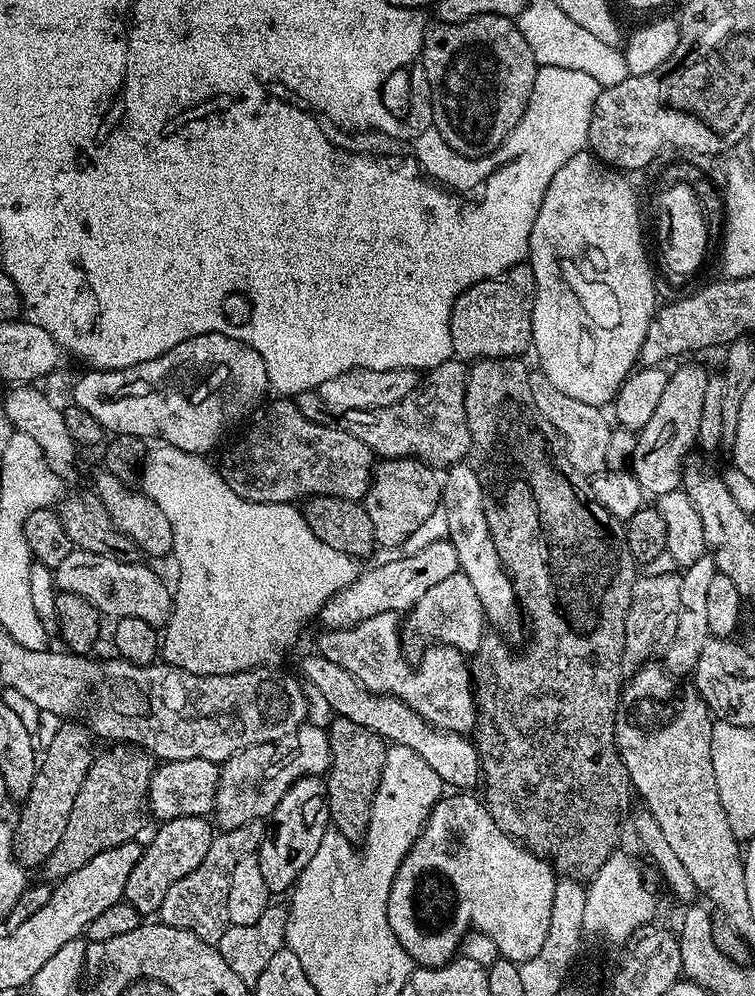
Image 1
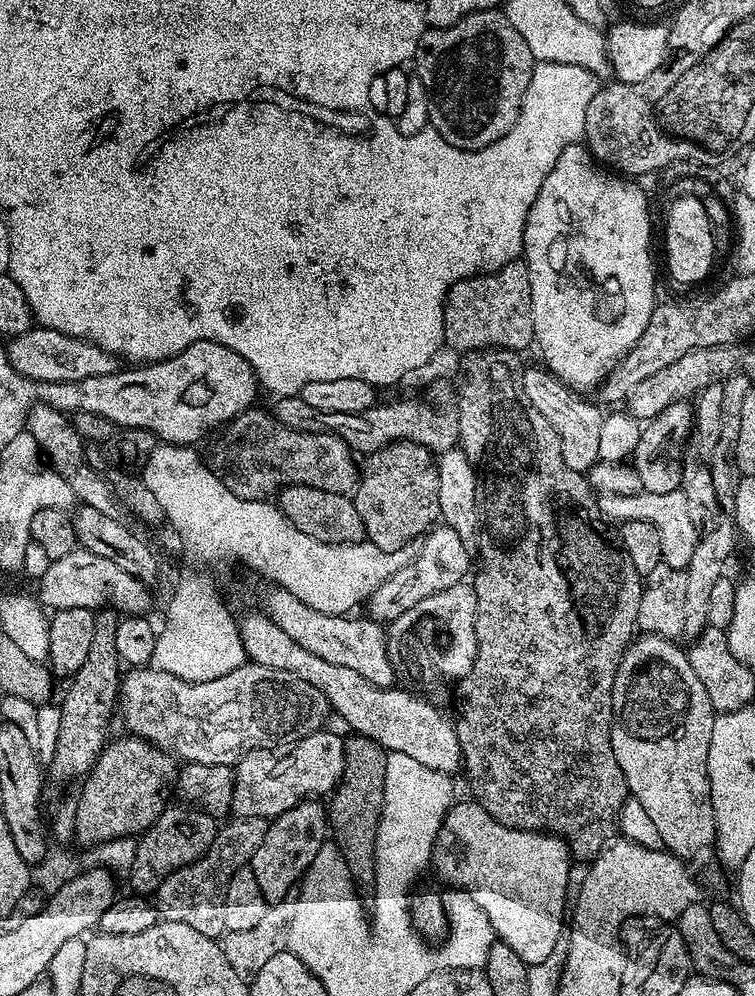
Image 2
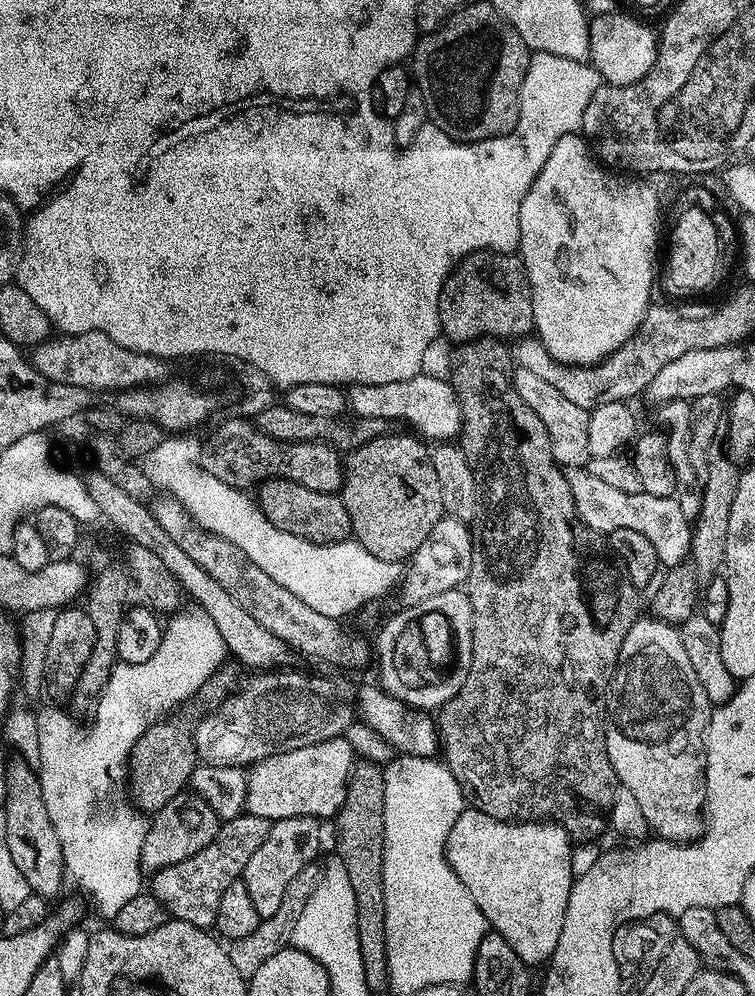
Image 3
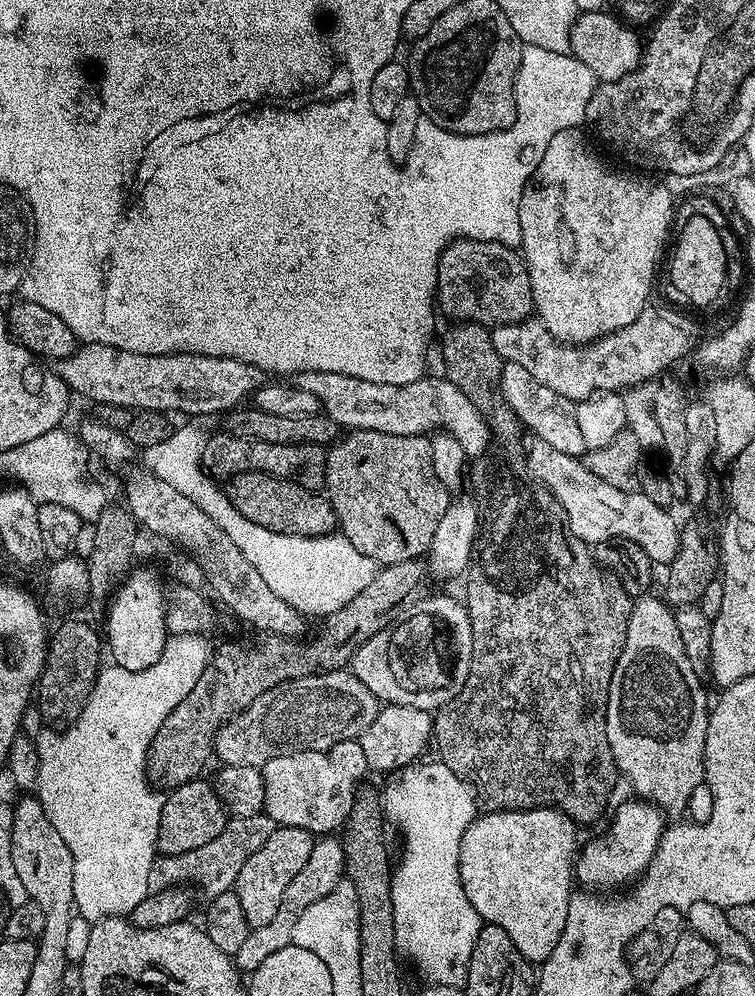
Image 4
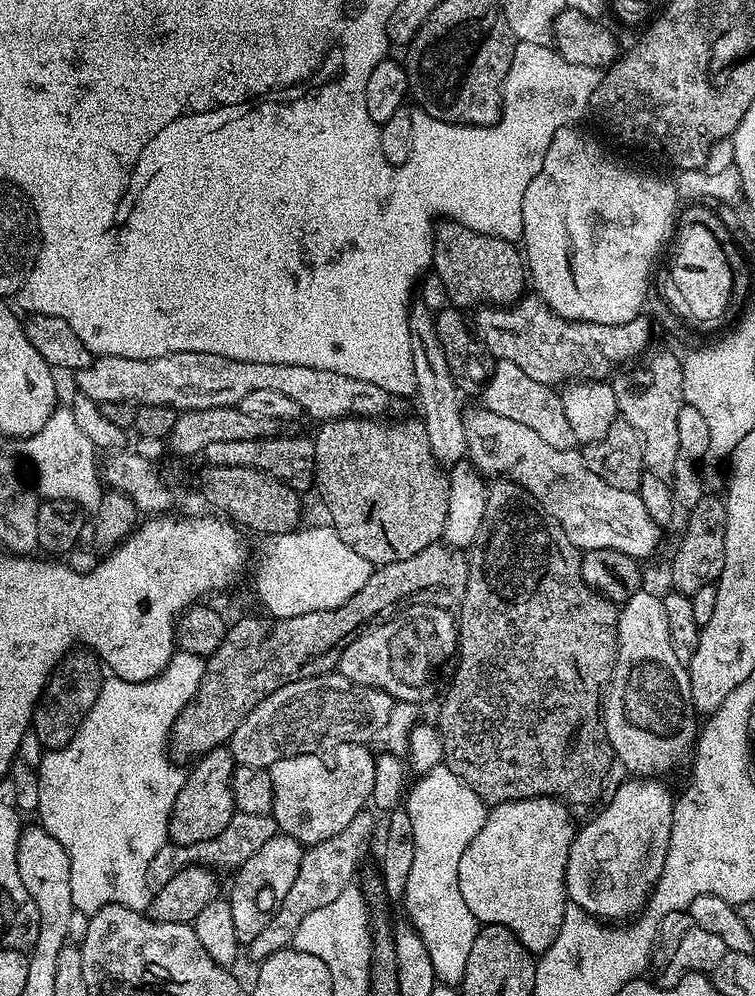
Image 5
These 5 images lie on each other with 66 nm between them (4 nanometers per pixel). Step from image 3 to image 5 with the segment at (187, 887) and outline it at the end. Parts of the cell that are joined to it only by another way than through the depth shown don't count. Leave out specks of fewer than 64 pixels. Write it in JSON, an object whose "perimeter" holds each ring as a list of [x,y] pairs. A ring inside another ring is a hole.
{"perimeter":[[[236,811],[230,818],[230,826],[226,826],[226,830],[218,834],[218,838],[210,838],[206,842],[197,844],[171,842],[164,844],[162,850],[154,854],[150,867],[146,870],[146,886],[153,893],[162,890],[162,886],[166,886],[166,882],[170,882],[170,878],[174,878],[178,870],[186,870],[195,864],[203,864],[205,868],[213,870],[221,870],[220,868],[235,870],[243,866],[246,858],[250,858],[250,854],[258,854],[258,850],[262,850],[262,846],[266,846],[266,842],[270,842],[270,838],[274,838],[277,834],[276,819],[270,814],[263,816],[262,814],[242,814]]]}

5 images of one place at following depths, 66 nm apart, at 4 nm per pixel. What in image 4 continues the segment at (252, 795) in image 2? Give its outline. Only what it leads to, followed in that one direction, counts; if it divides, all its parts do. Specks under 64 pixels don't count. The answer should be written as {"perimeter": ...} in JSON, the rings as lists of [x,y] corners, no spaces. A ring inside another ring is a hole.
{"perimeter":[[[343,740],[328,752],[299,752],[298,754],[282,754],[278,758],[270,758],[262,769],[264,773],[264,812],[282,828],[301,828],[313,834],[332,834],[343,829],[350,810],[354,806],[360,779],[369,775],[369,768],[362,754],[359,740]]]}

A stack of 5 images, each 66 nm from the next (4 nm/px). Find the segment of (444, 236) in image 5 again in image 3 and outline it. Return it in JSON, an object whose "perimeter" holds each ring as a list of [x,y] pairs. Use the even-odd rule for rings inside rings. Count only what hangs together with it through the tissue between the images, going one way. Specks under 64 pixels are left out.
{"perimeter":[[[473,252],[465,255],[442,286],[442,294],[438,298],[438,318],[443,339],[452,340],[453,345],[465,344],[467,340],[476,340],[480,336],[495,336],[497,340],[505,342],[527,337],[534,328],[534,306],[523,260],[519,255],[499,252]]]}

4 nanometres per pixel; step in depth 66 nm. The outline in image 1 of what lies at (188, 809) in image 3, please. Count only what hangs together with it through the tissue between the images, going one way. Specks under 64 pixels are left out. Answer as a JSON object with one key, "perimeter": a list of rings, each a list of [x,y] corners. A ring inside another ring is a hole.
{"perimeter":[[[183,816],[173,820],[163,821],[160,829],[152,836],[152,841],[143,845],[140,857],[136,859],[134,870],[126,878],[126,890],[123,899],[134,910],[138,910],[141,917],[148,918],[151,914],[159,913],[162,898],[166,898],[166,890],[178,878],[186,878],[190,870],[194,870],[206,858],[206,850],[210,850],[210,842],[214,835],[214,828],[205,817]],[[209,824],[209,825],[208,825]]]}

